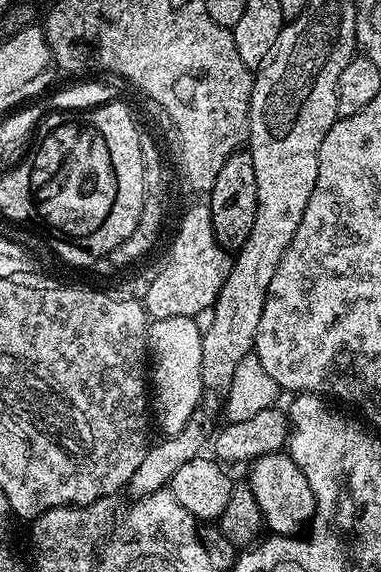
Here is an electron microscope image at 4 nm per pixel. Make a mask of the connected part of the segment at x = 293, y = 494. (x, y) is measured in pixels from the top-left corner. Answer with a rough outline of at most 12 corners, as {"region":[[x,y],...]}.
{"region":[[289,451],[264,454],[248,486],[263,525],[294,536],[316,498]]}

